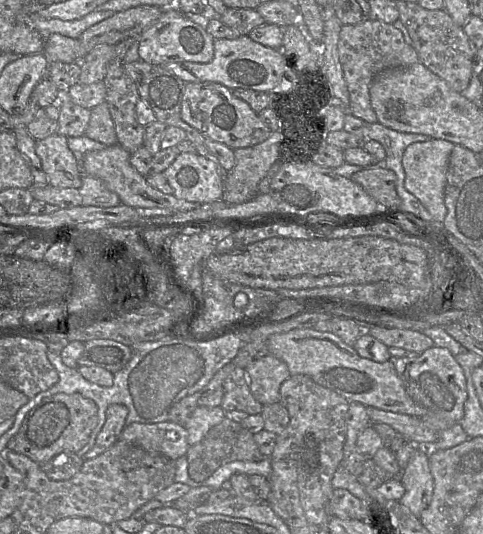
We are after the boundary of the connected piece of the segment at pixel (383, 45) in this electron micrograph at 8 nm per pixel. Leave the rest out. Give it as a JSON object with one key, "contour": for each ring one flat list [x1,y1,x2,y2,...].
{"contour":[[366,19,357,24,342,25,338,40,338,55,349,92,347,111,366,123,378,122,371,107,369,88,379,72,386,69,402,68,419,62,412,45,408,45,402,32,393,24]]}

